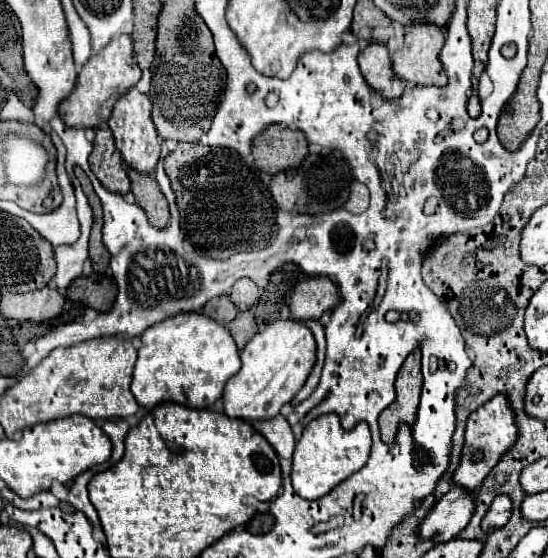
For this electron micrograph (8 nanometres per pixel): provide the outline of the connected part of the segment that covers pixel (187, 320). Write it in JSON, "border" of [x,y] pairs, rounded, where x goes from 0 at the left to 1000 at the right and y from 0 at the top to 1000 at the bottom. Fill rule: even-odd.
{"border":[[[339,559],[281,581],[259,599],[237,699],[248,720],[266,735],[296,720],[369,735],[383,731],[405,710],[412,681],[434,663],[438,638],[420,595],[372,563]]]}

